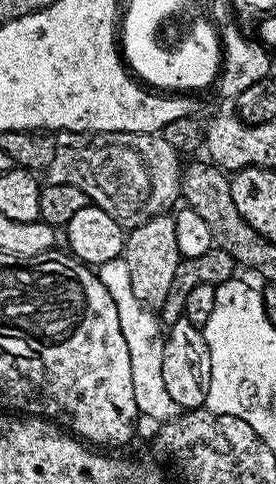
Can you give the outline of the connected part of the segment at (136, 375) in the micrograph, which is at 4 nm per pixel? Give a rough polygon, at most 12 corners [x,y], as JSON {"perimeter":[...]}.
{"perimeter":[[123,257],[96,270],[118,309],[137,411],[180,409],[162,377],[164,332],[131,289]]}

